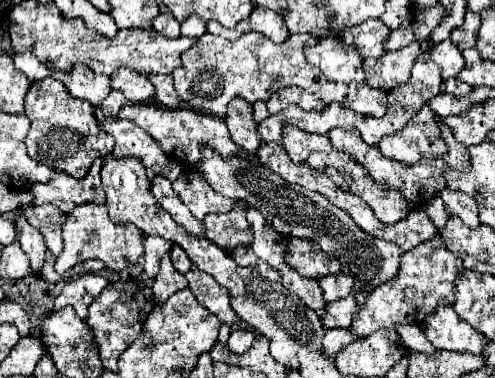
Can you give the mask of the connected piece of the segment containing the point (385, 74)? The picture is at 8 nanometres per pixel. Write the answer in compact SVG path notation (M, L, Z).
M431 40L413 42L401 50L385 52L383 58L377 58L377 60L363 60L367 84L371 88L391 90L391 88L407 82L417 56L427 50L431 50Z

